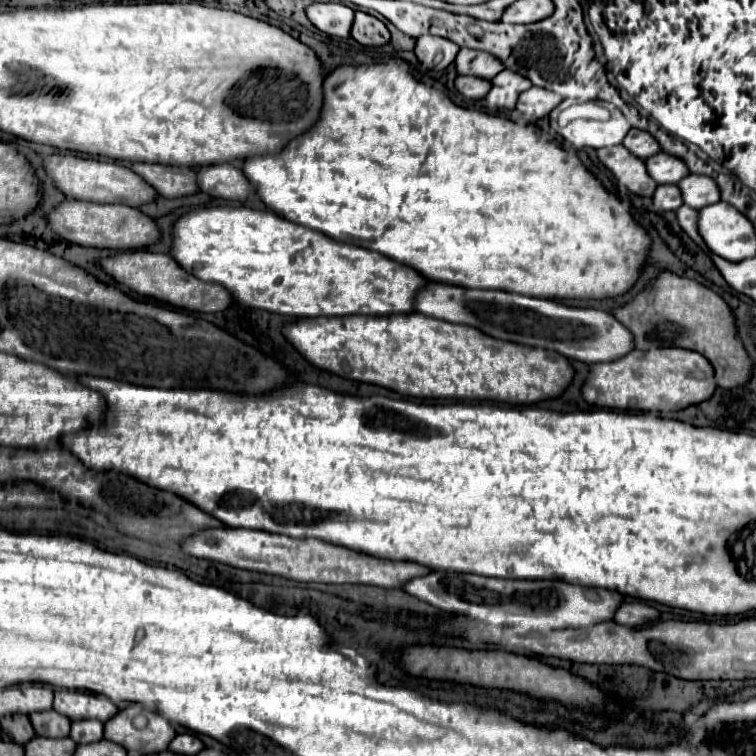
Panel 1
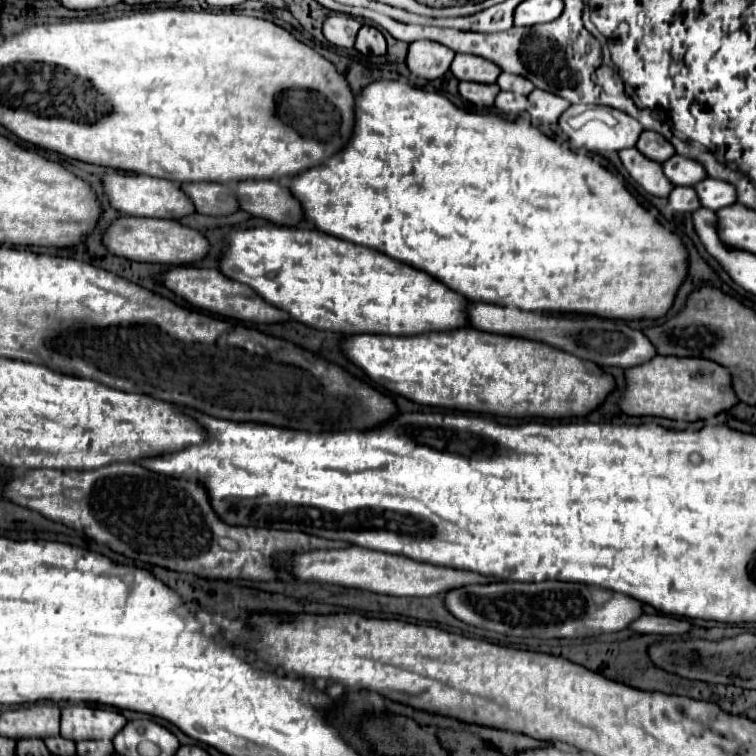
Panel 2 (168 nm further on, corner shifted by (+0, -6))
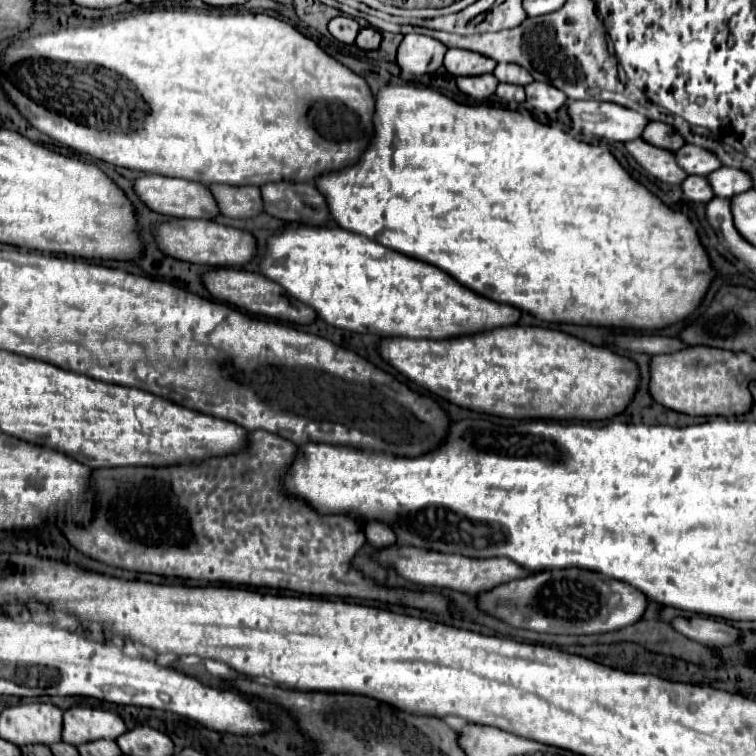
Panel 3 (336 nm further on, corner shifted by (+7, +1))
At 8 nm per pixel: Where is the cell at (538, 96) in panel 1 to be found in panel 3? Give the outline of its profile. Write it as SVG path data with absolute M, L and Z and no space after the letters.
M531 82L525 86L525 92L527 92L527 102L545 114L557 112L567 102L567 96L561 90L545 82Z

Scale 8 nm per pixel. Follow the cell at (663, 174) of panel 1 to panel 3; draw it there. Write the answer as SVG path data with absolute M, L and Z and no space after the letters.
M685 144L681 150L677 150L675 158L677 158L677 164L687 174L707 176L723 166L723 164L719 164L719 158L713 152L699 148L699 146L693 146L693 144Z

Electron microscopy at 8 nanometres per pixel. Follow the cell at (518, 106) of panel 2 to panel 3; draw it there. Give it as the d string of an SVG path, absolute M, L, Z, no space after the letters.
M499 84L497 98L503 104L519 104L525 100L525 90L523 90L523 86L515 86L515 84Z

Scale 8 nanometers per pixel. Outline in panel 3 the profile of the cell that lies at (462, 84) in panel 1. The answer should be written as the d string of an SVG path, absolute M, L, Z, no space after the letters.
M483 74L483 76L467 76L467 78L457 78L457 86L461 92L477 98L477 100L485 100L489 96L495 94L499 80L495 80L493 74Z

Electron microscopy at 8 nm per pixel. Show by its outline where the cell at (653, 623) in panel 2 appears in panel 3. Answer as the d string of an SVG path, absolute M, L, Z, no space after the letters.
M675 618L673 620L673 628L679 630L681 634L685 634L687 638L701 642L705 646L713 646L713 648L723 648L723 646L731 646L739 640L739 630L719 622L715 618Z

